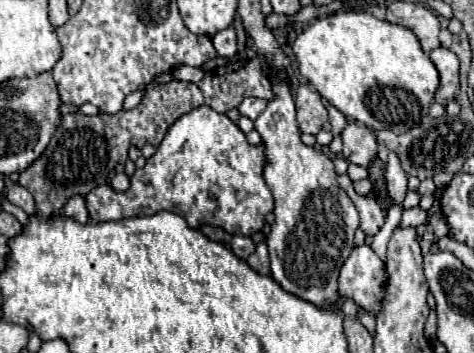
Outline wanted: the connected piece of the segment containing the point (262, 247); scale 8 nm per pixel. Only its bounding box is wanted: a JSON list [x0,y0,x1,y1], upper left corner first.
[247,241,271,275]

